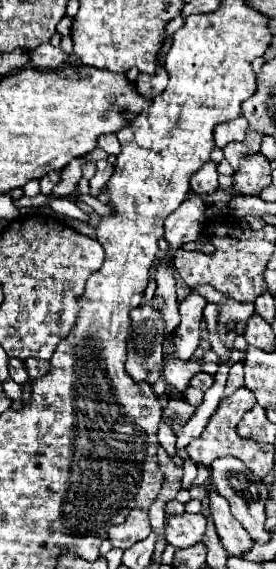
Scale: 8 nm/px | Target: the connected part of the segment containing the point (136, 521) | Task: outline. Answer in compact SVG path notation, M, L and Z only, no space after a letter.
M132 510L122 524L112 526L108 532L116 534L116 536L110 536L112 544L124 548L124 546L128 546L128 544L124 544L124 540L126 542L130 540L128 534L140 534L140 536L136 536L136 540L142 540L142 538L148 538L152 528L150 528L150 522L148 522L148 514L144 510Z

